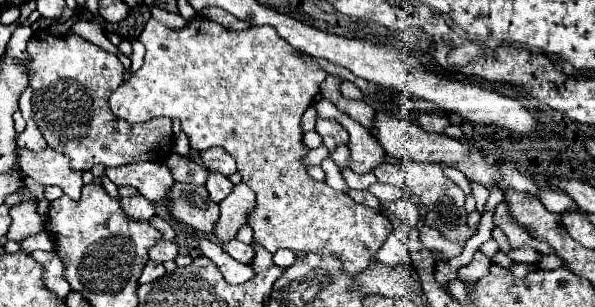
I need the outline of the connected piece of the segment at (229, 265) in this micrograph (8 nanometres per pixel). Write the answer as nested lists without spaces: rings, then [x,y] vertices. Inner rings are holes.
[[[198,237],[198,247],[202,249],[202,253],[220,269],[220,273],[224,275],[224,279],[232,285],[240,285],[246,283],[254,277],[254,269],[250,265],[242,265],[238,261],[234,261],[220,245],[212,243],[206,237]]]

